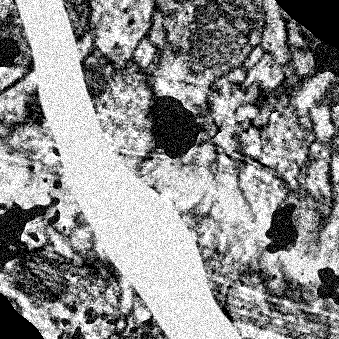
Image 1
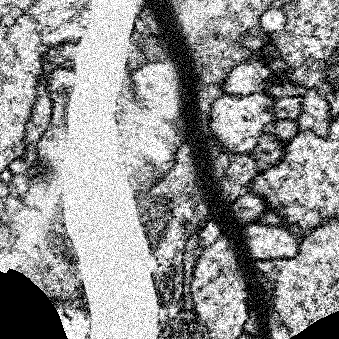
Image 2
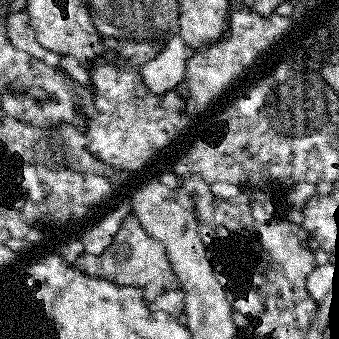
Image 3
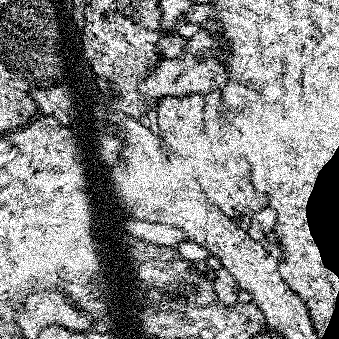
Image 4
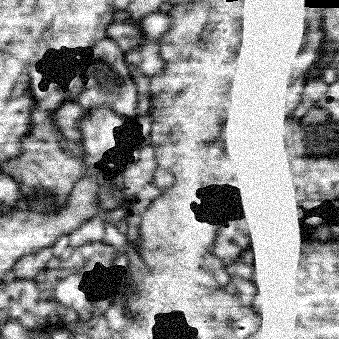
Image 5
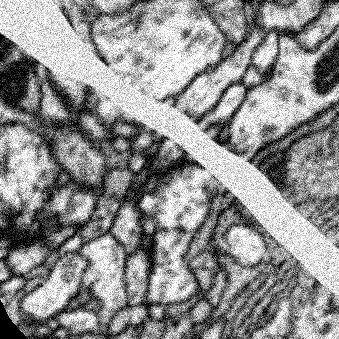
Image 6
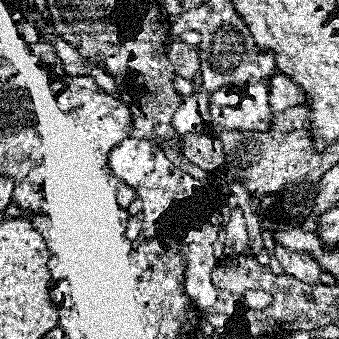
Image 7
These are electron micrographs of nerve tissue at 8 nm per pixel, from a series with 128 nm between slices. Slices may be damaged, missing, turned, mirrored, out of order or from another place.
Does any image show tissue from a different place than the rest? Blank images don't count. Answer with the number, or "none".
6

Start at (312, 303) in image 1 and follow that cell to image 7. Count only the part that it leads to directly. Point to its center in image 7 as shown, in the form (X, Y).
(334, 186)

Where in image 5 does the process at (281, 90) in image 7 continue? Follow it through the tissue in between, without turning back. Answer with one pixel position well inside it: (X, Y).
(65, 117)

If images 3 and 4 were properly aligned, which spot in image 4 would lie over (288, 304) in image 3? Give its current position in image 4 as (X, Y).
(205, 329)

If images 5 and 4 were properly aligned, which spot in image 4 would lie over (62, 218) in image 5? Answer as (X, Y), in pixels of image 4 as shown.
(219, 223)

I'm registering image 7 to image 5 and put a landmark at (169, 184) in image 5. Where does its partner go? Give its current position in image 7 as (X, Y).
(178, 165)

